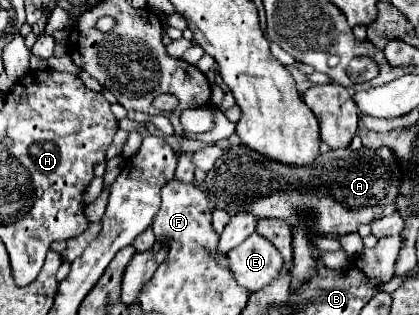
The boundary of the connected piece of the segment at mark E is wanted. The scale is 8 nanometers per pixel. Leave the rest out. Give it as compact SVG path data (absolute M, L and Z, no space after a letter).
M257 232L233 248L227 258L237 284L249 292L263 290L283 270L283 258L277 248Z

